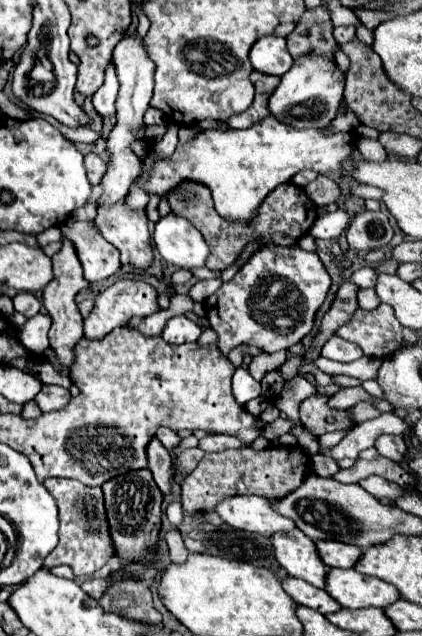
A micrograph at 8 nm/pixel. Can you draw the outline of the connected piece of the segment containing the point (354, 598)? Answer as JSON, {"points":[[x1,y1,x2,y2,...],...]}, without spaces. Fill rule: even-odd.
{"points":[[330,570,326,578,326,592,344,608,386,608,402,600,396,586,380,578,368,578,356,570]]}

